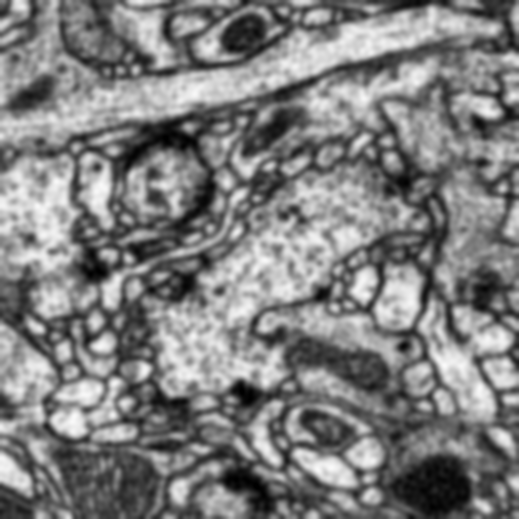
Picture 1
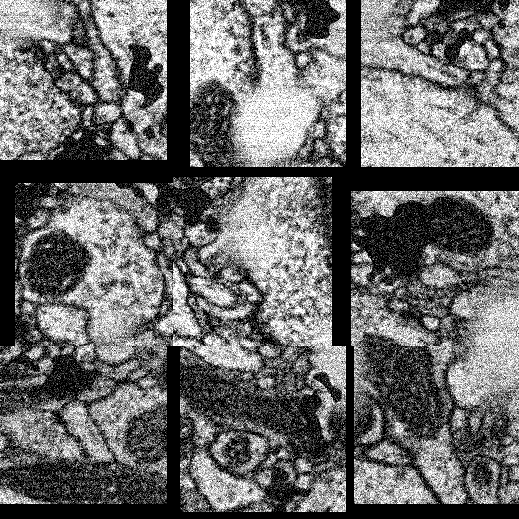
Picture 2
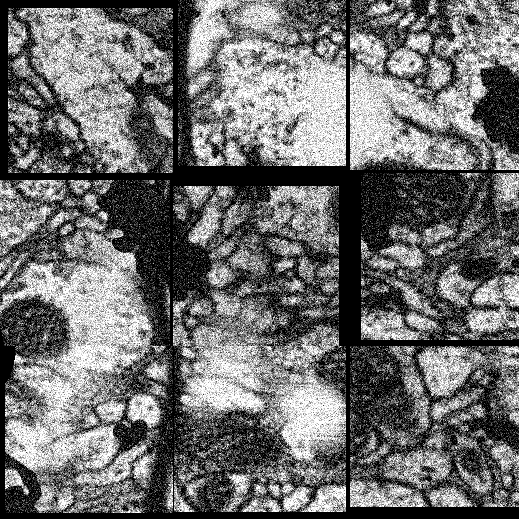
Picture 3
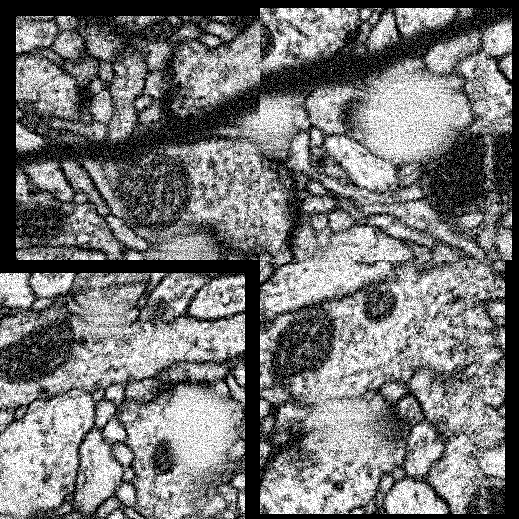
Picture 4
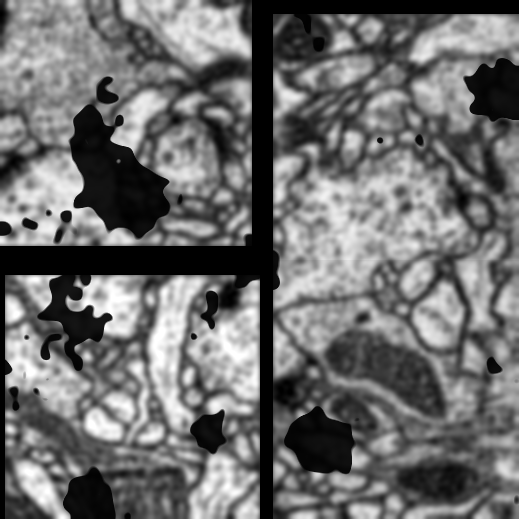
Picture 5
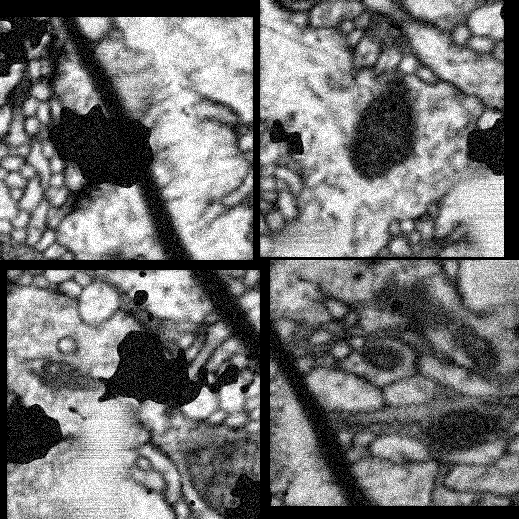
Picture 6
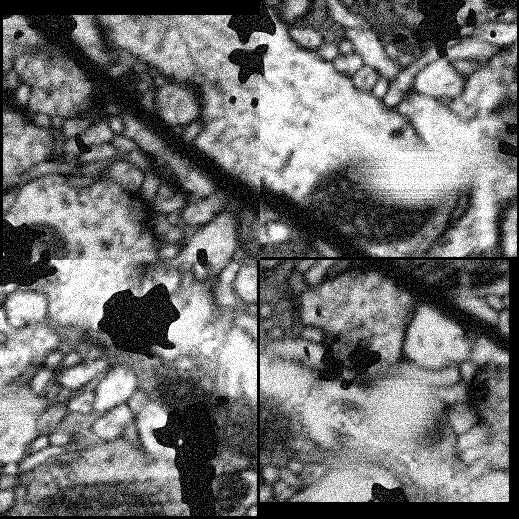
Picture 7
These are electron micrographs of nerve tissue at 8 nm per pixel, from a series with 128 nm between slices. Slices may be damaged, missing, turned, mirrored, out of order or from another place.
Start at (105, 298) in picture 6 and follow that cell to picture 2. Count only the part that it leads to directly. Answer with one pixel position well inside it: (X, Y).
(63, 323)

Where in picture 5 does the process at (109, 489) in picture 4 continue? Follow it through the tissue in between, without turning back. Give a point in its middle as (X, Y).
(131, 123)

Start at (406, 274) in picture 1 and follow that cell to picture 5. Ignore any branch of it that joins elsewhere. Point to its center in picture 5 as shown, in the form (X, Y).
(438, 317)

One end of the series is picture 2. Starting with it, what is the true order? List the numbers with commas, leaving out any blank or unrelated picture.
2, 3, 7, 6, 5, 1, 4

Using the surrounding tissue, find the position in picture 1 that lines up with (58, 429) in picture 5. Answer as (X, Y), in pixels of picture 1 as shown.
(24, 419)

